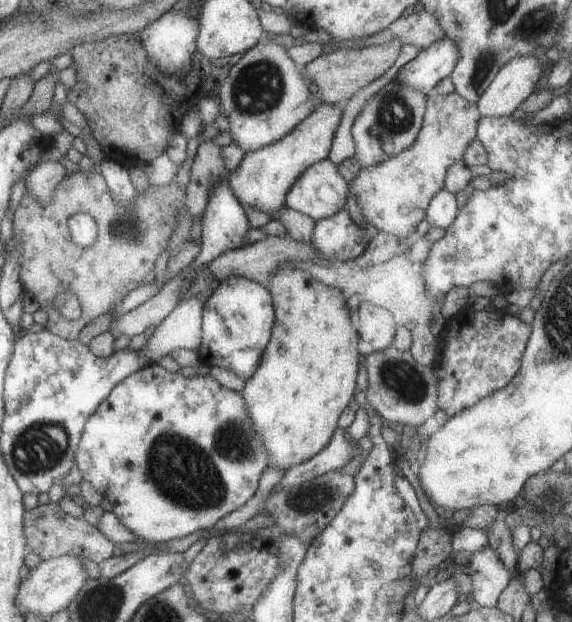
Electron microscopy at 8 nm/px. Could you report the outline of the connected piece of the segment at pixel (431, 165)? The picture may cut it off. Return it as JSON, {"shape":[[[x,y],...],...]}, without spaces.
{"shape":[[[455,91],[448,95],[430,93],[426,97],[423,122],[414,143],[383,162],[362,166],[354,180],[348,183],[350,191],[356,196],[361,215],[367,225],[374,226],[378,232],[397,238],[414,238],[416,225],[425,219],[425,209],[437,191],[443,188],[443,181],[448,167],[455,161],[462,160],[468,144],[476,139],[477,123],[480,119],[475,103],[466,101]]]}

